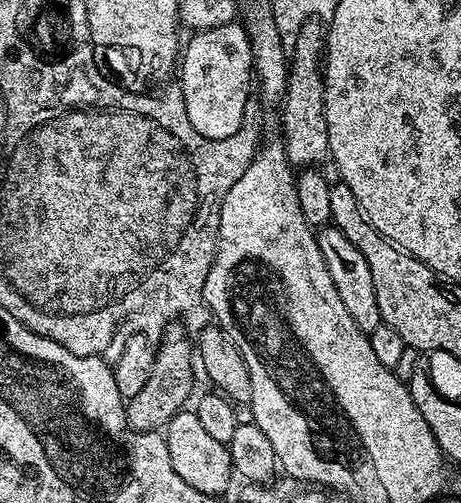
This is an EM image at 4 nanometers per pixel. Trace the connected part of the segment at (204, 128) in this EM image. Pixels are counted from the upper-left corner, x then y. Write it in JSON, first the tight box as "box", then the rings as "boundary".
{"box":[180,21,254,137],"boundary":[[[235,21],[216,25],[216,29],[193,32],[189,37],[180,51],[180,93],[184,97],[184,109],[188,109],[188,121],[192,121],[192,129],[196,129],[200,137],[232,137],[246,120],[250,91],[252,95],[254,62],[248,33],[241,22]]]}

